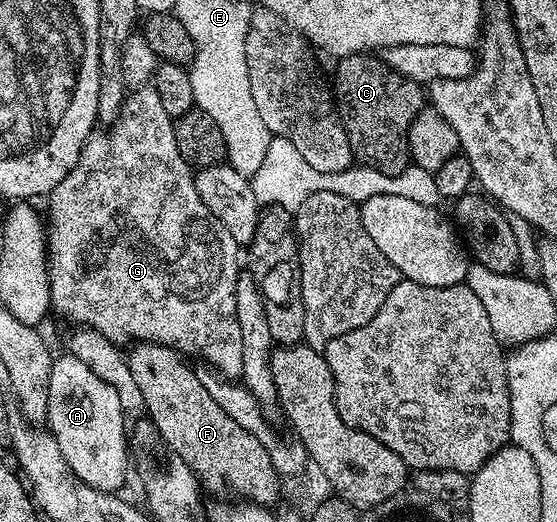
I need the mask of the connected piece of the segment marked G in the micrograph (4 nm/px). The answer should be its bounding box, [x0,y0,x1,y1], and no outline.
[46,85,242,380]

